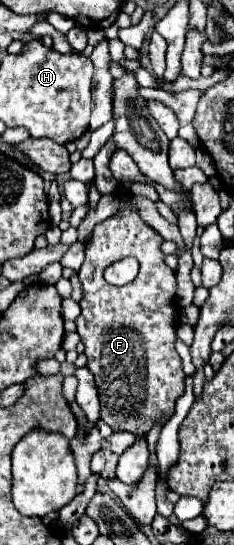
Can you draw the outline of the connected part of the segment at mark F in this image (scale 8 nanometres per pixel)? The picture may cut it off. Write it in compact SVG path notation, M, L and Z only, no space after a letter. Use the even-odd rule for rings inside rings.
M121 193L119 213L97 223L91 239L85 243L85 261L79 269L83 297L79 301L81 315L75 319L77 333L85 343L87 367L95 375L101 399L101 419L113 431L129 431L133 435L145 435L153 423L161 415L173 415L173 403L179 395L183 395L185 373L181 369L181 359L175 351L175 271L165 265L165 253L161 251L161 243L165 241L153 227L149 227L139 211L133 207L133 197L129 193ZM135 257L141 265L139 275L125 287L109 285L103 279L103 271L107 265L123 259Z

